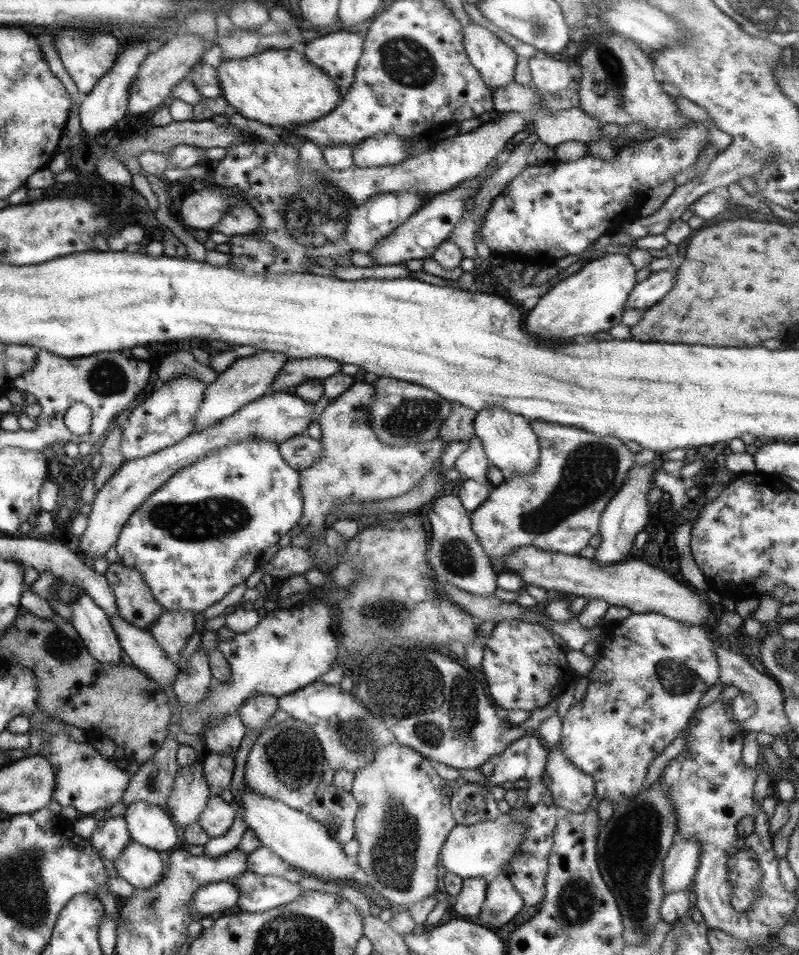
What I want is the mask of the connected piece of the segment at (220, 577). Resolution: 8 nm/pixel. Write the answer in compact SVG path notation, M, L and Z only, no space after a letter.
M241 440L240 443L225 445L223 448L208 452L204 458L196 460L194 464L188 464L186 468L180 468L174 472L166 484L152 492L148 499L144 500L136 512L129 516L128 522L124 525L118 537L115 549L120 563L126 567L135 568L144 573L144 581L150 588L156 603L165 609L166 612L192 611L194 613L204 613L207 608L220 602L231 590L245 582L245 580L260 566L262 553L268 546L276 544L283 534L286 534L298 525L298 520L302 516L302 493L300 492L299 472L288 466L279 451L279 446L273 440Z

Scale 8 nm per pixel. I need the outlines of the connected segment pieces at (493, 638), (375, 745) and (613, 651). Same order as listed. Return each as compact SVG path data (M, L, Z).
M523 620L498 622L484 647L482 674L488 682L488 694L499 710L542 708L563 691L564 671L568 669L565 652L545 626Z
M323 680L308 684L304 688L281 696L279 709L312 728L322 745L325 760L335 772L340 768L358 771L374 759L374 753L378 749L394 742L395 739L380 717L374 716L368 708L364 708L360 700L344 691L339 684L330 685Z
M656 612L648 613L631 613L624 621L616 624L604 623L602 628L605 630L602 644L599 645L597 652L597 662L594 669L588 674L588 688L583 700L572 704L568 713L562 720L562 739L560 740L560 748L566 754L568 760L572 761L582 772L592 776L595 780L595 790L597 791L597 798L600 802L606 798L611 800L616 806L618 803L635 797L645 784L646 775L648 775L648 767L652 765L654 759L664 751L678 736L687 729L690 720L698 708L698 704L703 694L706 694L719 679L719 663L714 649L714 643L708 634L709 627L705 626L689 626L684 622L677 622L670 620L664 614Z

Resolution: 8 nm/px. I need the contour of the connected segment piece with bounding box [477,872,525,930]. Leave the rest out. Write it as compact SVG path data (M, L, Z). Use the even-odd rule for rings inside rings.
M502 874L488 879L486 900L477 921L494 930L510 922L525 906L524 898L514 888L512 880Z

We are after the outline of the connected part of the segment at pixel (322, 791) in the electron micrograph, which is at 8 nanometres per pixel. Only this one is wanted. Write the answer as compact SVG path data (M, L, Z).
M323 782L316 789L316 796L312 799L312 803L308 806L308 815L328 828L328 832L334 836L340 844L345 845L356 838L356 828L354 821L357 818L358 801L354 798L351 791L346 791L340 787L336 787L332 782L326 786Z

